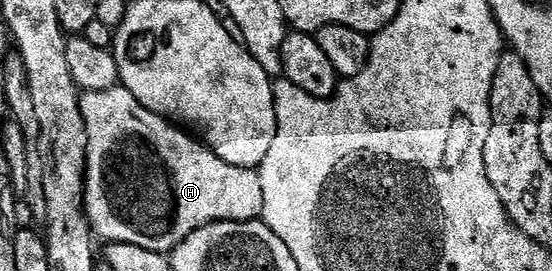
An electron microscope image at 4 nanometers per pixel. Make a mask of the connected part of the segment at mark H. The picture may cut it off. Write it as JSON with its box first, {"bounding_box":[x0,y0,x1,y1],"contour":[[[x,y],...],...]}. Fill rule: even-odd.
{"bounding_box":[81,85,264,255],"contour":[[[122,85],[113,86],[111,90],[104,92],[85,91],[81,95],[82,115],[84,124],[90,139],[86,149],[86,217],[90,220],[90,228],[99,239],[106,238],[107,243],[123,242],[124,244],[136,244],[136,248],[148,248],[157,254],[169,255],[181,244],[192,232],[204,228],[213,222],[253,222],[261,219],[264,208],[264,188],[260,188],[260,176],[257,169],[249,170],[240,168],[236,164],[228,164],[220,160],[211,152],[210,147],[203,144],[197,137],[191,136],[185,129],[179,128],[175,123],[153,114],[132,92],[128,92]]]}

